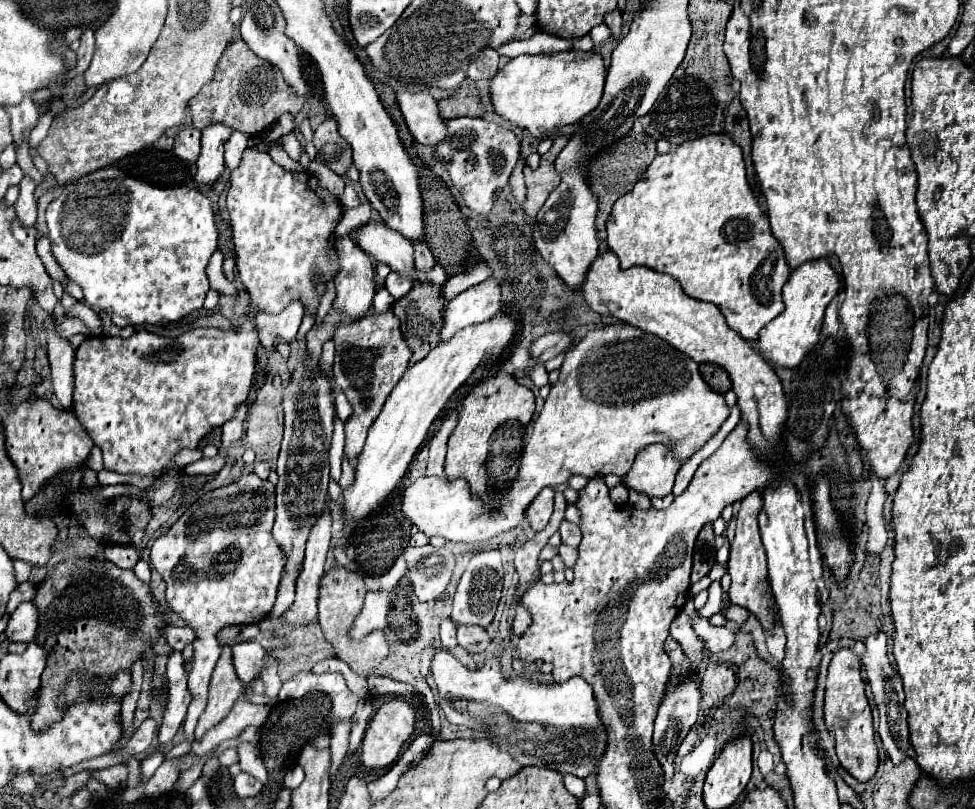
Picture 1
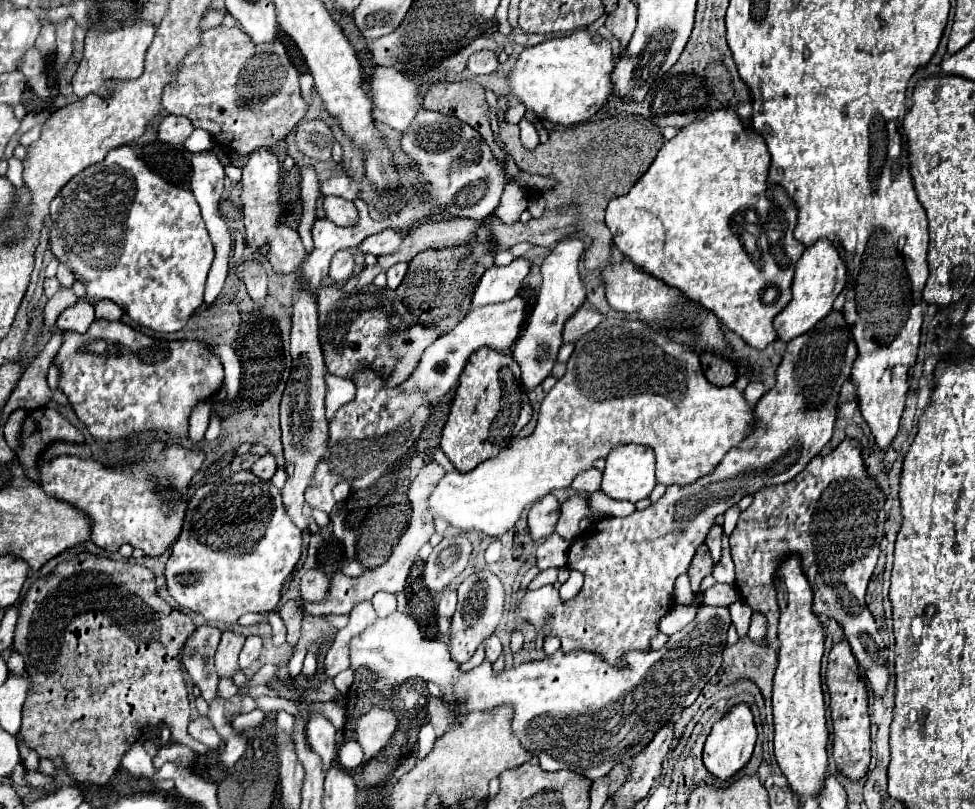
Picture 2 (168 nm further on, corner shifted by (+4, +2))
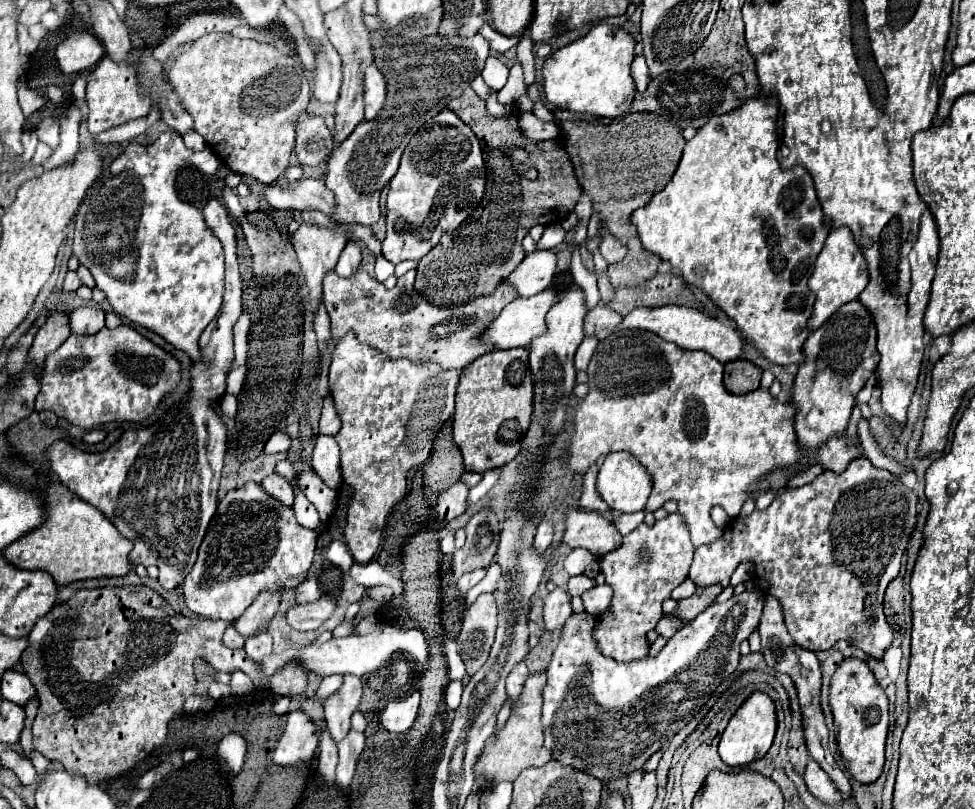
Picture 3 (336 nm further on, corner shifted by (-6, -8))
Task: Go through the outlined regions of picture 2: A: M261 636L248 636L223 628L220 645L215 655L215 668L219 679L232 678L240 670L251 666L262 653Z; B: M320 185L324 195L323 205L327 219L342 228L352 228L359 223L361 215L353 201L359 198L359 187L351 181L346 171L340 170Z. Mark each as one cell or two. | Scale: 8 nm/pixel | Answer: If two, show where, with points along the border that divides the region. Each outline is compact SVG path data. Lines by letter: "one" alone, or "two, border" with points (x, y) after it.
A: two, border (245, 638), (238, 655), (238, 667), (240, 669)
B: two, border (324, 195), (335, 194), (352, 201)

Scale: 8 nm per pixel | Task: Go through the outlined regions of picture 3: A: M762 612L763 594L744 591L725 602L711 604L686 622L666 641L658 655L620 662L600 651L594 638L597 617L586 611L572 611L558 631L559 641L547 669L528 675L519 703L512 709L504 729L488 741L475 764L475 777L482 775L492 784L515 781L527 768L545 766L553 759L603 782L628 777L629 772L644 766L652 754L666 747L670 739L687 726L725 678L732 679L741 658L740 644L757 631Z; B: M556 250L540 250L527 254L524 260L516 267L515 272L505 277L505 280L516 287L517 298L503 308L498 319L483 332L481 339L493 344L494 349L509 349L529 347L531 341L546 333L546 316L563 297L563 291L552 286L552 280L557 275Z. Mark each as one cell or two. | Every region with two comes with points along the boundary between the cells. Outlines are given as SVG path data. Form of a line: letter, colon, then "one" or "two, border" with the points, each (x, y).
A: two, border (545, 669), (541, 722), (544, 728), (543, 744), (551, 751), (553, 758)
B: two, border (550, 284), (548, 287), (528, 297), (517, 297)

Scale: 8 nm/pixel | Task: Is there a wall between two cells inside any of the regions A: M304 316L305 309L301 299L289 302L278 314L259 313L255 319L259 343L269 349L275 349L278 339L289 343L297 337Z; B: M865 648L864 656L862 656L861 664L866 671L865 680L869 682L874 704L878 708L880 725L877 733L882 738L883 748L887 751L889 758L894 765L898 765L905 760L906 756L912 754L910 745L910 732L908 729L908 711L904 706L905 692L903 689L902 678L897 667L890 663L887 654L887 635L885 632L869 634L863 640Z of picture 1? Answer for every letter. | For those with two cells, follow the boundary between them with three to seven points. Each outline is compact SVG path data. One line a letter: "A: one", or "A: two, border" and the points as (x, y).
A: one
B: one

